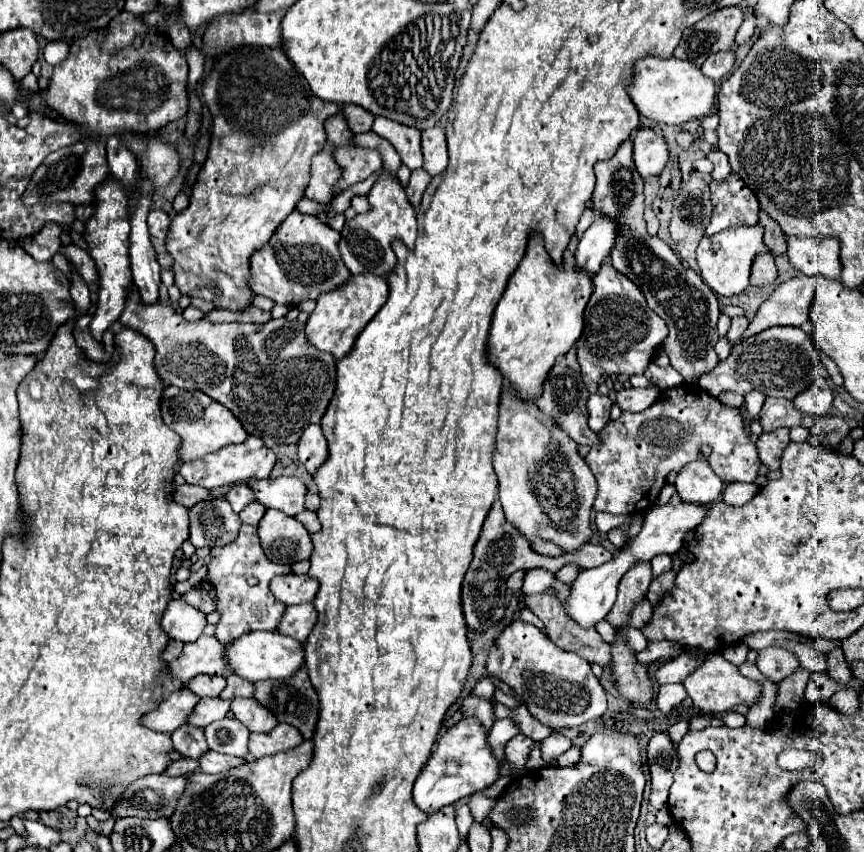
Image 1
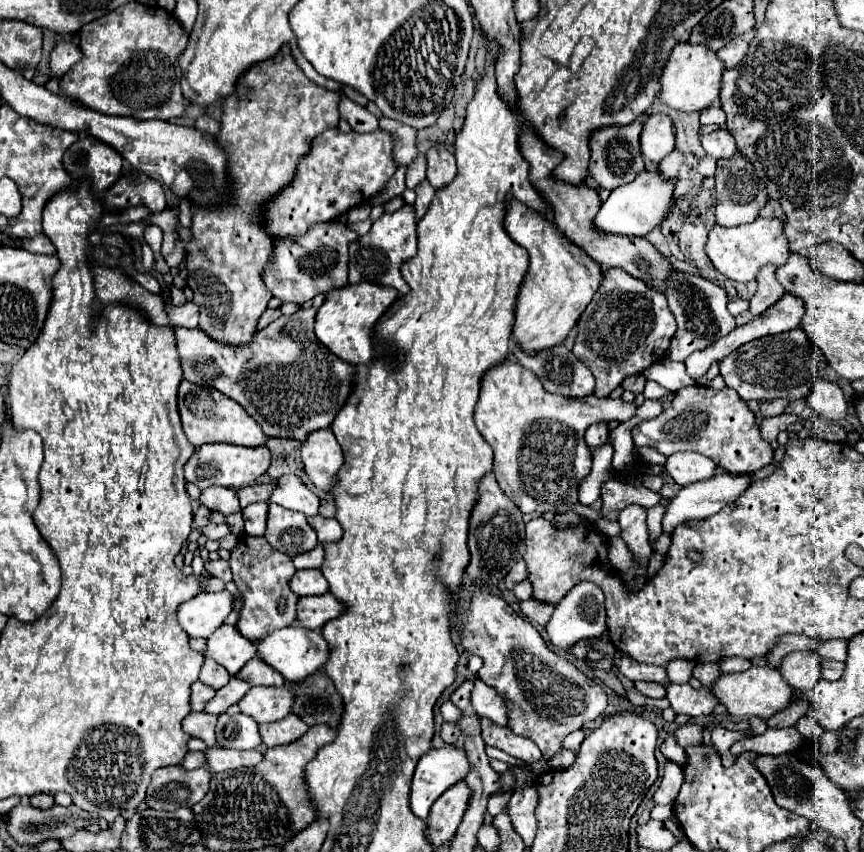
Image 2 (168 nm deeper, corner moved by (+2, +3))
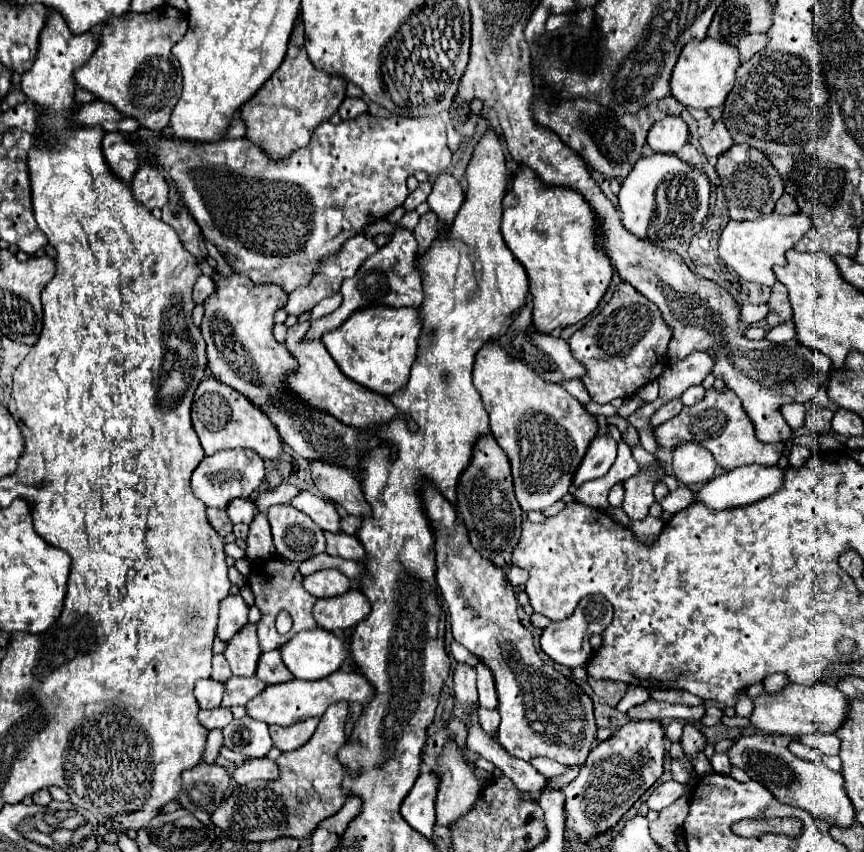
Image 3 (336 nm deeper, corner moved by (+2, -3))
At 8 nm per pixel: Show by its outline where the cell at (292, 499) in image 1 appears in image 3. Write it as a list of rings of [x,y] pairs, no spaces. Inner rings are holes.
[[[300,492],[296,498],[290,500],[290,506],[298,508],[300,512],[308,514],[322,530],[328,530],[328,532],[340,532],[340,516],[334,508],[334,504],[330,500],[324,500],[324,498],[318,498],[310,492]]]

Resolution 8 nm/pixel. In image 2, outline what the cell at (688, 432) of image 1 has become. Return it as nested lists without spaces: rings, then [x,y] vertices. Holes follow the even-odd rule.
[[[688,386],[678,390],[672,400],[672,408],[664,410],[658,418],[646,420],[632,430],[636,446],[656,448],[664,456],[680,450],[700,452],[716,462],[724,472],[730,474],[754,474],[772,462],[774,450],[760,436],[760,426],[756,424],[754,412],[736,394],[734,388],[714,390],[710,386]]]

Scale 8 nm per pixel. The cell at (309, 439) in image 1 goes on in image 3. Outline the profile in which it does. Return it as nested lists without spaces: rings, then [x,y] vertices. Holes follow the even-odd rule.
[[[314,460],[310,462],[310,472],[318,492],[324,498],[340,504],[352,516],[370,514],[370,506],[366,504],[360,484],[356,482],[356,476],[350,470],[326,460]]]

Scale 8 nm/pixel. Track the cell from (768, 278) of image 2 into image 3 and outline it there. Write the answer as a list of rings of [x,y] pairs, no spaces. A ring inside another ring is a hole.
[[[776,282],[772,286],[772,296],[768,300],[768,306],[770,306],[770,312],[766,316],[768,326],[780,324],[780,322],[786,322],[786,320],[792,318],[790,302],[788,302],[788,296],[786,296],[786,286],[782,282]]]

